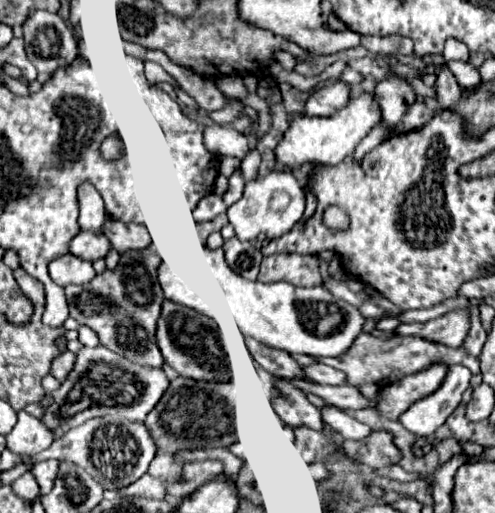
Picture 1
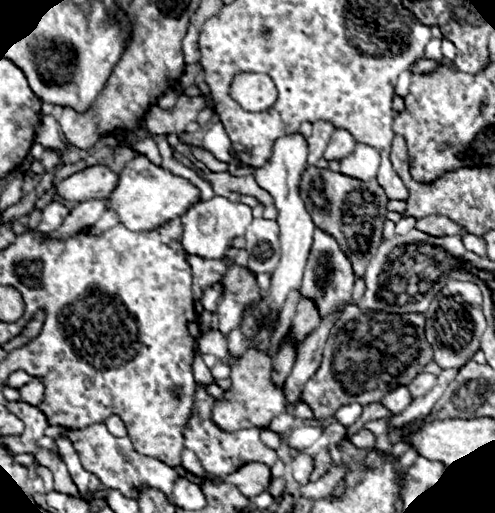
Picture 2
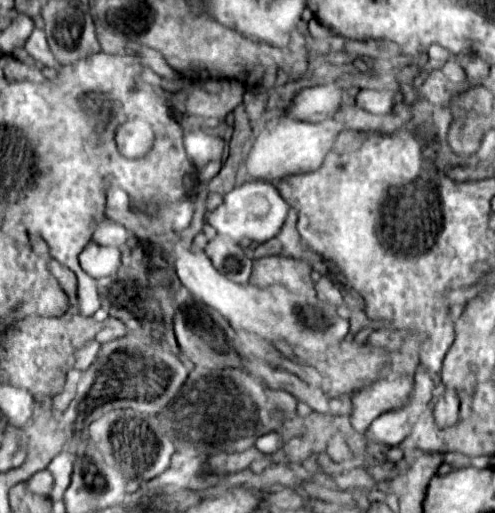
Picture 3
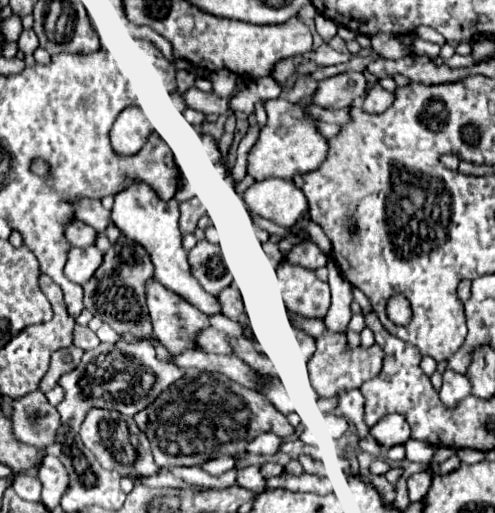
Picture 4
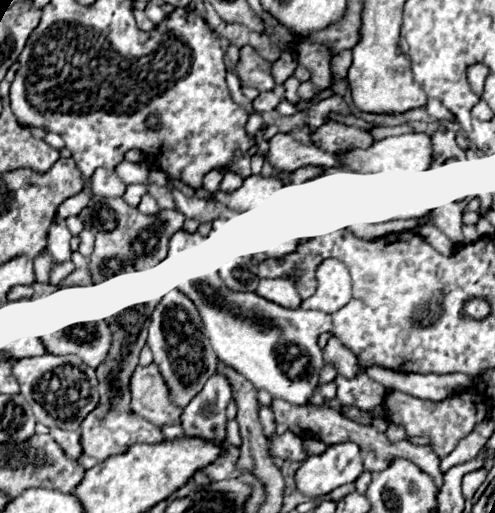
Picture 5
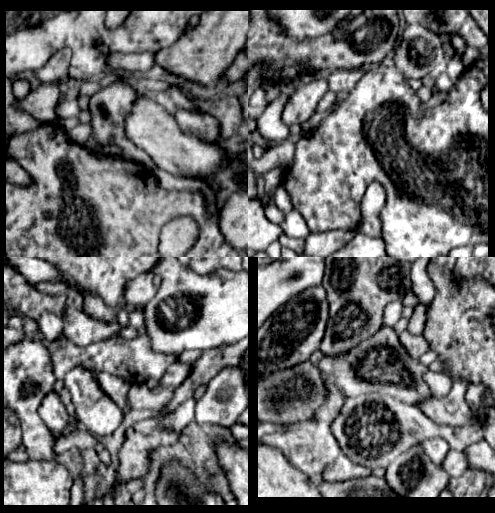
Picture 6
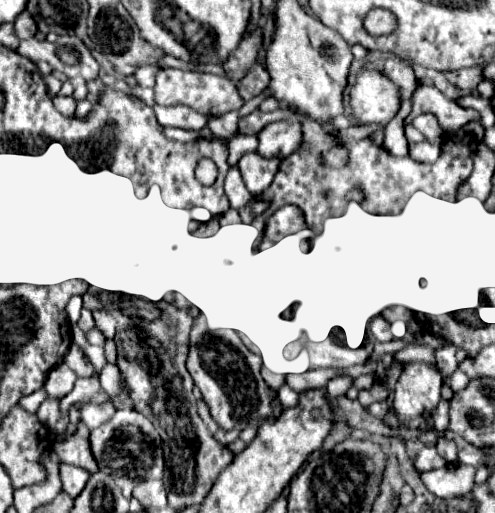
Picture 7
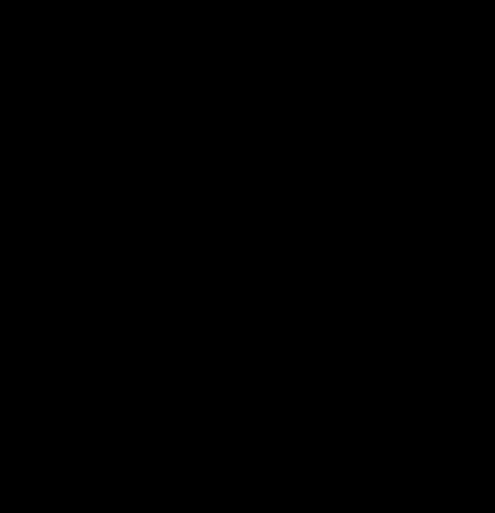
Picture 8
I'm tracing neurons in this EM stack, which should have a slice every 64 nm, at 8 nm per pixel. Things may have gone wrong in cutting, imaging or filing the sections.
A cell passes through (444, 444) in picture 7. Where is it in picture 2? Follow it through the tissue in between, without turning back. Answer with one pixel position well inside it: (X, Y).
(185, 494)

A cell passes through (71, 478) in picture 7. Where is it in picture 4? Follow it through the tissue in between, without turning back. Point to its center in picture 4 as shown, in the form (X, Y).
(29, 487)

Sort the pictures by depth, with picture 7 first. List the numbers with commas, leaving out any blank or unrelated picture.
7, 5, 6, 1, 3, 2, 4

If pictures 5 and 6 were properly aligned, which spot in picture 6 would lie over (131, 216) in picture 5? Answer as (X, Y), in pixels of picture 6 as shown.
(369, 266)

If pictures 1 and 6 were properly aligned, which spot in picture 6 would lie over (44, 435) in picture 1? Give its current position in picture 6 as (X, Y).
(440, 413)

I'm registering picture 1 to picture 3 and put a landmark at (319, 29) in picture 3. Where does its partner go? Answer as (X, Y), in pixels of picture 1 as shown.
(338, 23)

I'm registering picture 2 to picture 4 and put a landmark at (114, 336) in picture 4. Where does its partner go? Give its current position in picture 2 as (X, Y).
(382, 235)

